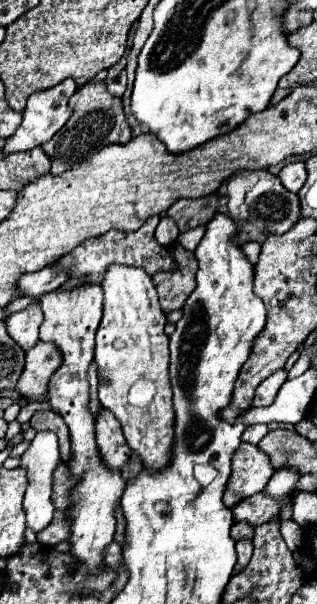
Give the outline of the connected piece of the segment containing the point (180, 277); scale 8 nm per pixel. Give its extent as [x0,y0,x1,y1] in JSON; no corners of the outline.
[153,244,197,312]

